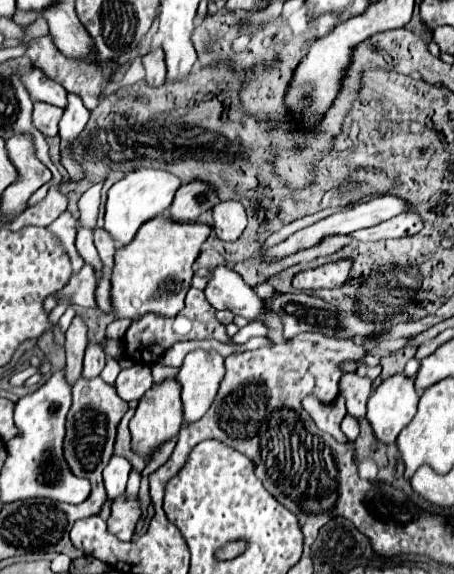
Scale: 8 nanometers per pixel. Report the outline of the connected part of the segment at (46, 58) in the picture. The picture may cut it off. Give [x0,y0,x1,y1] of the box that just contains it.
[25,35,109,109]

